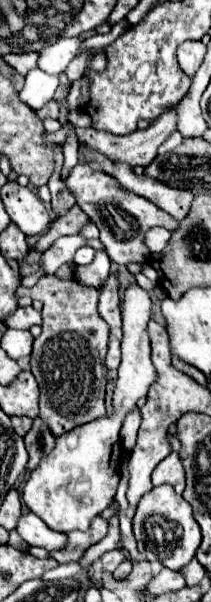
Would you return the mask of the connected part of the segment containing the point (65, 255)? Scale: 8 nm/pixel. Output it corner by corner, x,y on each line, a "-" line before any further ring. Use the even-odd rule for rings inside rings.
80,235
62,237
62,239
58,239
56,243
52,243
52,247
50,247
48,251
42,253
40,263
38,263
38,269
44,271
44,275
56,273
64,263
70,263
70,261
72,261
76,249
80,249
82,245
90,245
90,247
94,247
94,249
104,249
98,239
86,241
86,239
82,239

